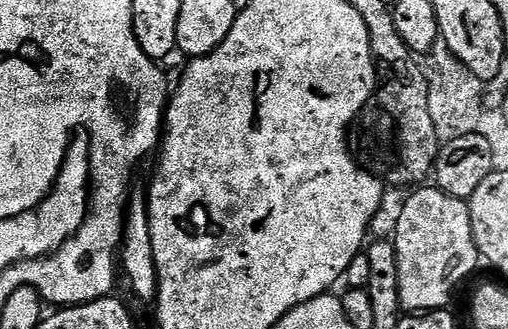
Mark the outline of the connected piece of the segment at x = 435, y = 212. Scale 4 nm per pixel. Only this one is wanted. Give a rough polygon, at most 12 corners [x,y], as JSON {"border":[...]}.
{"border":[[426,184],[392,241],[406,312],[451,305],[480,263],[470,208]]}

